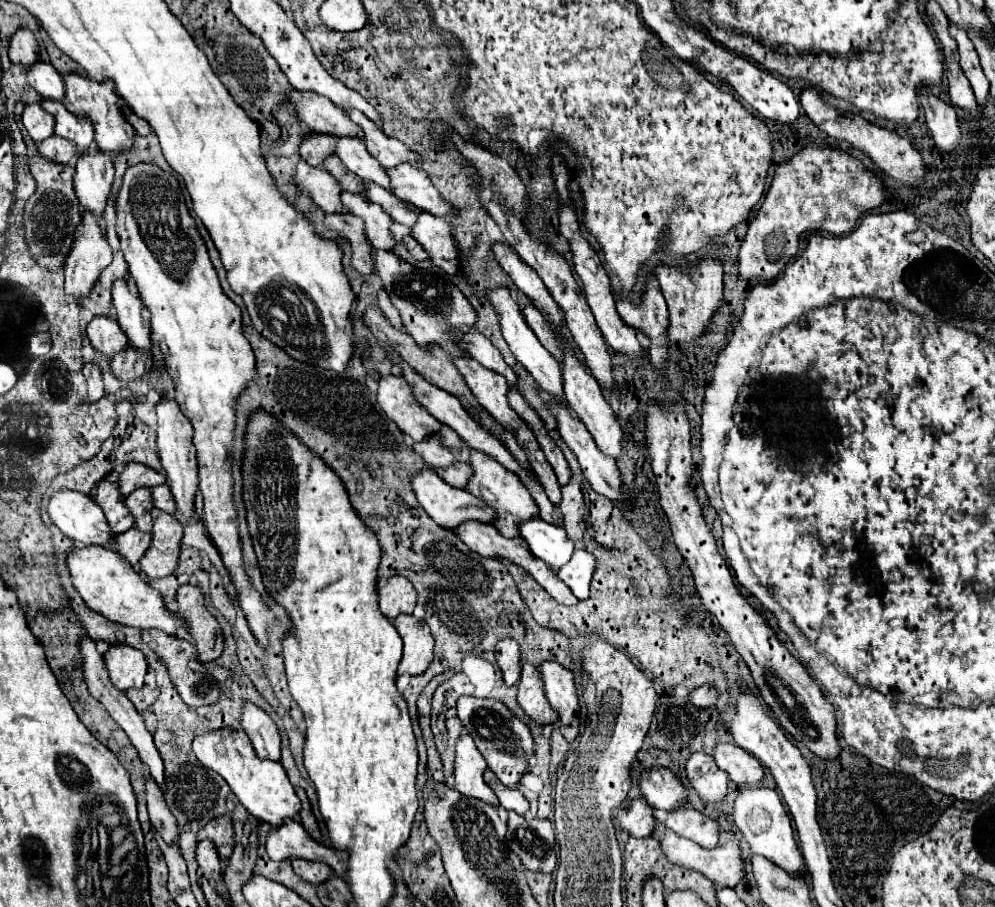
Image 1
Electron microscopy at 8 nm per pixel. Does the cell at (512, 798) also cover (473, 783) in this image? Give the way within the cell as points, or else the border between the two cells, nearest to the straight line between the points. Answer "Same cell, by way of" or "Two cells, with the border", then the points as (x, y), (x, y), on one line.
Two cells, with the border (487, 768), (484, 771), (483, 778), (488, 787), (496, 794), (499, 808)

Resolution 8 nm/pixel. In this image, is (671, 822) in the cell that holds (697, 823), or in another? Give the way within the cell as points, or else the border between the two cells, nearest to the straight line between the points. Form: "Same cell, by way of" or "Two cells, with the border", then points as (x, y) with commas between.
Same cell, by way of (684, 822)

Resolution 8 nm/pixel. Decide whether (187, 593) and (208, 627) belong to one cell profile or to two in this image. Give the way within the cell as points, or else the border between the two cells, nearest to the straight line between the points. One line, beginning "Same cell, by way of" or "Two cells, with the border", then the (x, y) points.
Same cell, by way of (193, 611)

